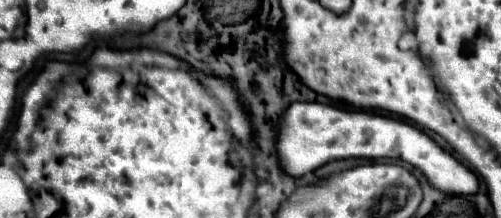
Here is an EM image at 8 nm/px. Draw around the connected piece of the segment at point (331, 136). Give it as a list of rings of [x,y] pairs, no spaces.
[[[293,102],[285,110],[277,150],[281,168],[291,176],[309,174],[331,160],[343,158],[401,158],[419,168],[431,186],[445,194],[471,196],[479,190],[477,174],[461,164],[451,152],[443,150],[425,132],[403,120],[381,116],[369,110],[343,110],[319,102]]]

